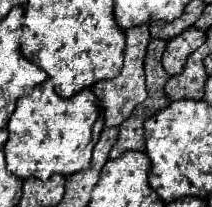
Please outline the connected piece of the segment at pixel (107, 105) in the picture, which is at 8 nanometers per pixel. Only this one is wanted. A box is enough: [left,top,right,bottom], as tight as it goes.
[92,24,150,128]

